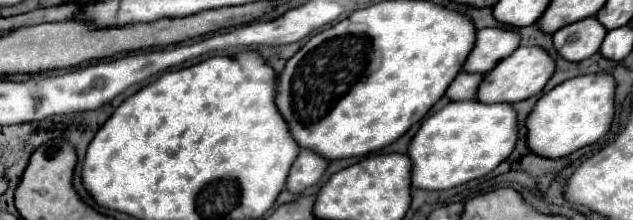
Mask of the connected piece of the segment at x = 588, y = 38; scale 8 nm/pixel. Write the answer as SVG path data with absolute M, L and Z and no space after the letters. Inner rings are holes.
M588 17L562 27L552 35L552 41L560 57L564 57L566 61L578 63L598 53L600 43L604 41L604 35L606 35L606 29L598 23L598 19Z

